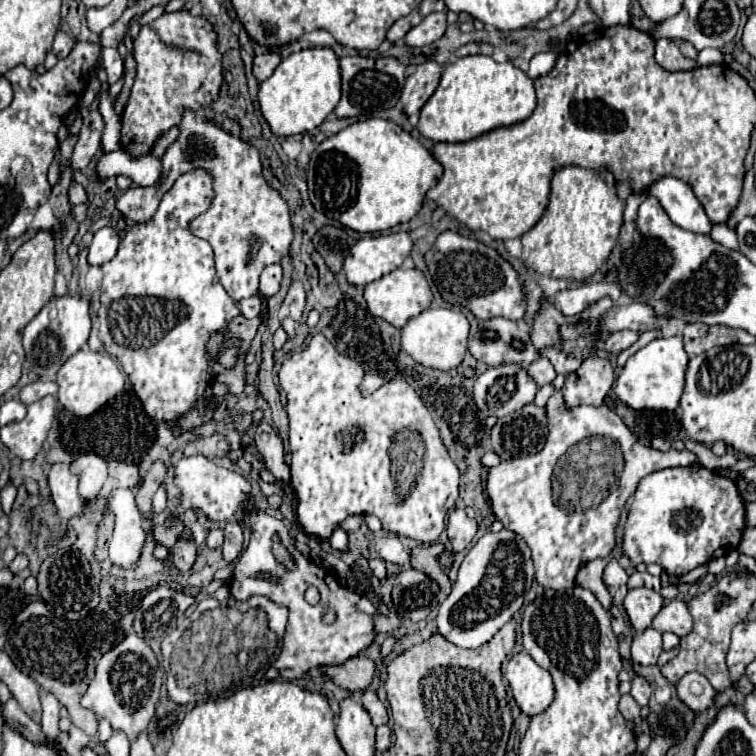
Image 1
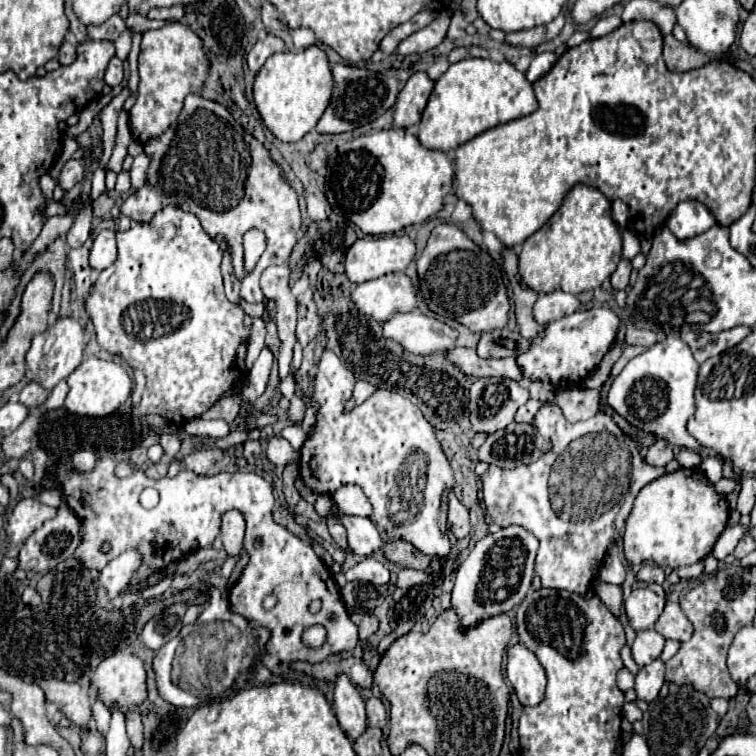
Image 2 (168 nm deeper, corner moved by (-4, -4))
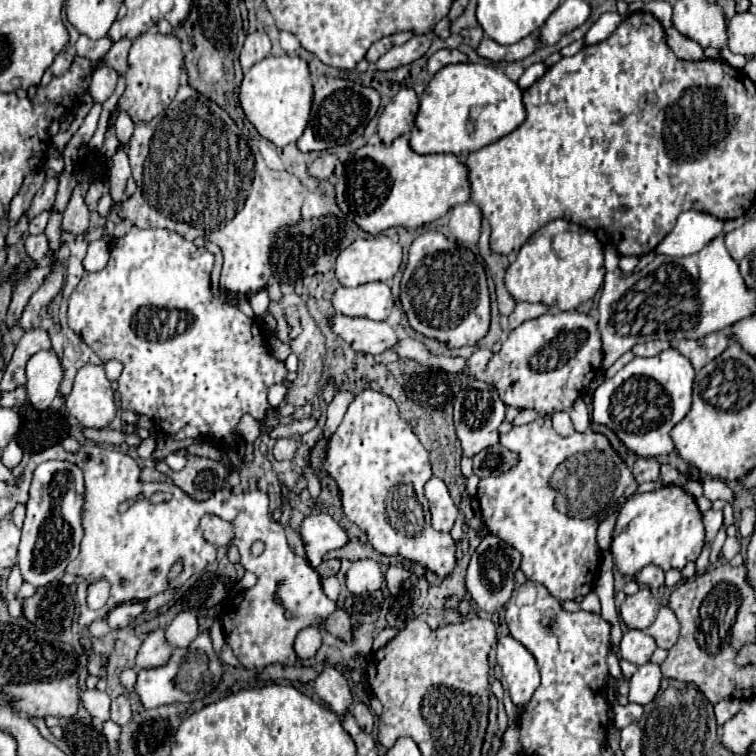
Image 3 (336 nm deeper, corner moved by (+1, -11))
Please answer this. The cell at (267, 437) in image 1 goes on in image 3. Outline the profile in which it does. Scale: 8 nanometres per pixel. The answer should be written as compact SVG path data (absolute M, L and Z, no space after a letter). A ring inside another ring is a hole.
M280 438L280 440L276 440L272 454L274 454L274 458L276 458L278 462L282 462L282 460L292 460L292 456L294 456L294 452L296 452L296 446L298 446L298 442L296 442L294 438Z

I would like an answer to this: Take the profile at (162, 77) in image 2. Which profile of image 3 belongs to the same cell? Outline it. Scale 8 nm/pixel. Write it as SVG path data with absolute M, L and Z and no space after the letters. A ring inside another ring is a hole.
M148 30L140 34L130 48L128 56L128 72L126 72L126 90L118 100L120 110L124 110L134 122L148 122L164 112L174 100L182 78L186 74L184 54L180 48L180 40L174 34L160 34L156 30Z

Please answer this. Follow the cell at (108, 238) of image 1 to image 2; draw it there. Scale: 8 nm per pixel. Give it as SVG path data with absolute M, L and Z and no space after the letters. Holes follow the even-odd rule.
M101 231L91 247L89 265L95 271L103 271L117 259L117 243L115 243L115 231Z

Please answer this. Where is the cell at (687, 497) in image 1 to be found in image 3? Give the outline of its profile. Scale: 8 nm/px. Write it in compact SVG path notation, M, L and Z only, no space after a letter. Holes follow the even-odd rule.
M670 484L660 490L634 494L622 506L612 542L614 564L624 576L636 576L644 566L652 564L664 572L676 568L682 570L688 562L696 562L704 548L704 522L698 510L696 498L688 494L682 486Z

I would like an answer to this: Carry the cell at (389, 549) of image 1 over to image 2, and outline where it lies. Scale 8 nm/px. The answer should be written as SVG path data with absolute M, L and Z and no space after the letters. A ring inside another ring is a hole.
M333 503L331 507L335 519L345 527L347 531L347 541L349 547L353 549L355 555L359 557L369 557L379 549L379 541L377 541L377 531L369 529L369 521L367 517L357 517L357 515L343 515L337 507L337 503Z

